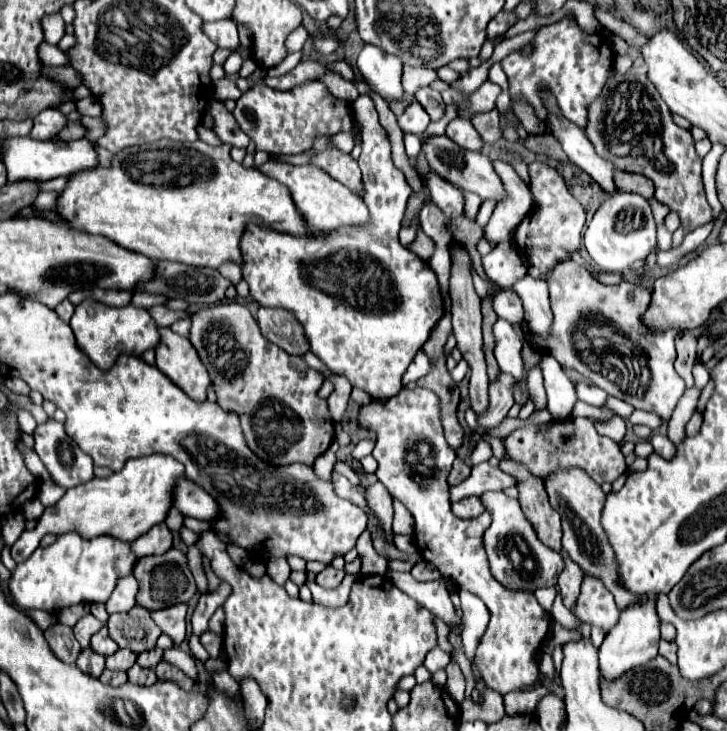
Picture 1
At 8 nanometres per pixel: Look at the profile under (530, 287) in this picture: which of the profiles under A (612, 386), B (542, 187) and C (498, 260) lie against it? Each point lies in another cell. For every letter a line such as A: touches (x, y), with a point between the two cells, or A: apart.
A: touches (550, 310)
B: touches (534, 277)
C: touches (518, 279)

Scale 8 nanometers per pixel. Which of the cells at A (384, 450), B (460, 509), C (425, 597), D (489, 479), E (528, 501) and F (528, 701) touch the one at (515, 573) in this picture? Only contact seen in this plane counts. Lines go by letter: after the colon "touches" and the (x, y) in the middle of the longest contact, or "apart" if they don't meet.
A: touches (488, 560)
B: touches (482, 503)
C: apart
D: touches (490, 491)
E: touches (535, 530)
F: apart

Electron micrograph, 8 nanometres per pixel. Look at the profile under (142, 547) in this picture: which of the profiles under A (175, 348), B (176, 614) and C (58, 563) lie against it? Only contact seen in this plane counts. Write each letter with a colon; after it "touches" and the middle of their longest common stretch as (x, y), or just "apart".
A: apart
B: apart
C: touches (133, 551)

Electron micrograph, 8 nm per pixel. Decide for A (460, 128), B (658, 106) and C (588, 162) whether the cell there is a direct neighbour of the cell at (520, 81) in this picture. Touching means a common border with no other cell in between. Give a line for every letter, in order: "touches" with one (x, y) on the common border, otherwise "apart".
A: apart
B: touches (596, 99)
C: touches (557, 109)

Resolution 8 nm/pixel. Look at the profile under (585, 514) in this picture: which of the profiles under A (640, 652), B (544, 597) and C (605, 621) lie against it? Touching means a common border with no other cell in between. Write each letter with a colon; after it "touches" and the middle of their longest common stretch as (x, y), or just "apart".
A: touches (635, 602)
B: apart
C: touches (605, 587)

